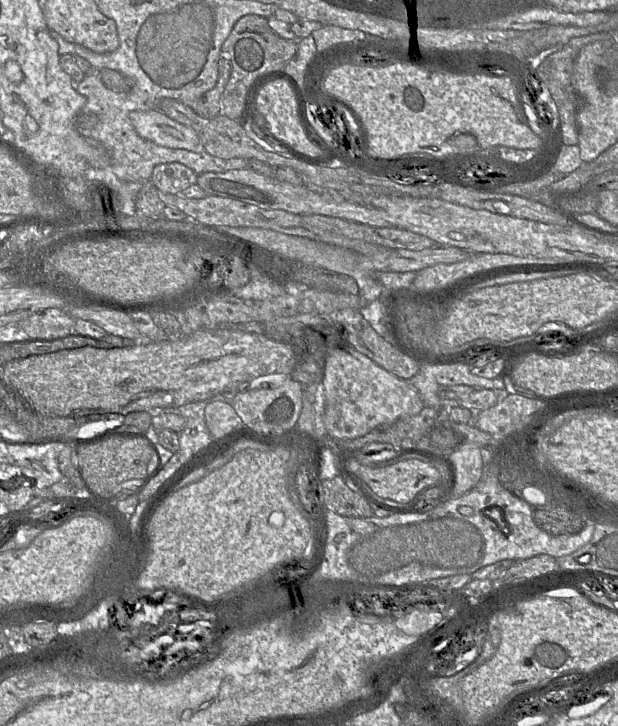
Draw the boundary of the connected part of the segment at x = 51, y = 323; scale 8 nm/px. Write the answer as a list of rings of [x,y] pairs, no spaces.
[[[47,308],[36,312],[21,323],[21,328],[30,337],[48,341],[77,333],[75,319],[66,309]]]

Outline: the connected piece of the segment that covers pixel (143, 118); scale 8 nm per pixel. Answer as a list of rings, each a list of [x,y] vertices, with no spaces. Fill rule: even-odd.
[[[159,109],[132,111],[129,118],[137,133],[144,139],[169,148],[204,151],[193,128],[173,120]]]

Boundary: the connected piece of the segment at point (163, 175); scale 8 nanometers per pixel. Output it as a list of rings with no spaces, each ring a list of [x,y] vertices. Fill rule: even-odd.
[[[178,163],[157,165],[152,172],[151,182],[155,187],[166,193],[179,194],[187,187],[196,184],[198,174],[187,166]]]

